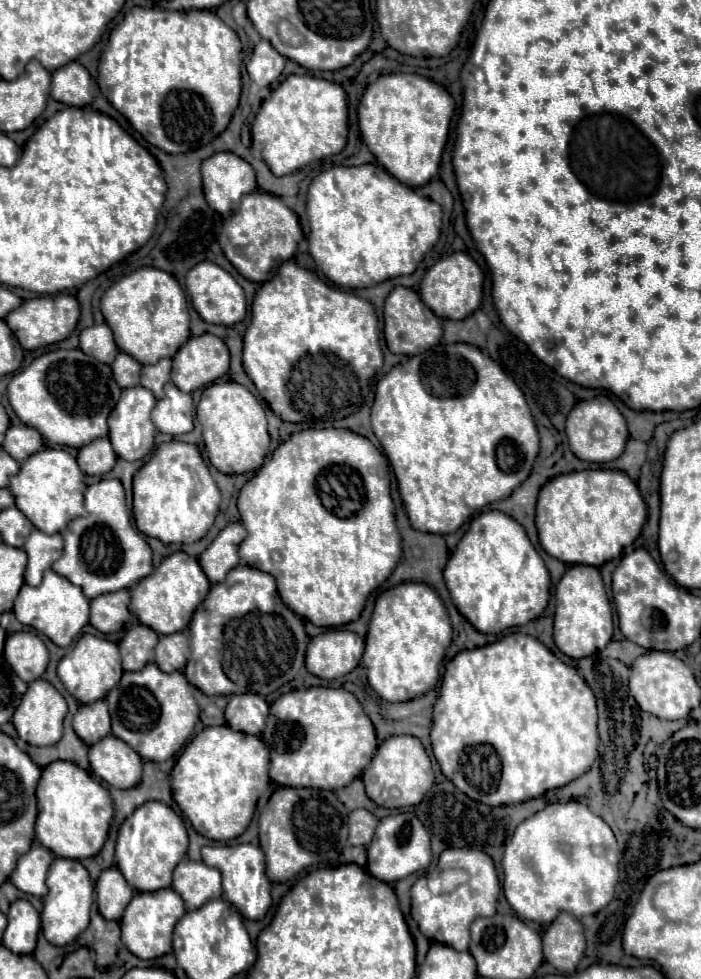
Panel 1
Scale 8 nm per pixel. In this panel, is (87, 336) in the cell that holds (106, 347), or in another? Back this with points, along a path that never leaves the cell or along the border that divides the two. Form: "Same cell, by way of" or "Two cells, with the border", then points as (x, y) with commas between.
Same cell, by way of (96, 332)

